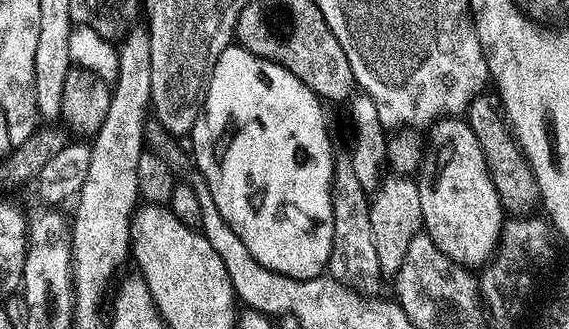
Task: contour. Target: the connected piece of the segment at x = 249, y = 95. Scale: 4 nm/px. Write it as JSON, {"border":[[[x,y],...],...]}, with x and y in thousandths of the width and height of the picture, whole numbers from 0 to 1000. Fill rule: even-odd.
{"border":[[[406,137],[399,149],[392,149],[392,161],[381,176],[359,328],[336,401],[336,426],[339,422],[336,483],[346,492],[344,517],[364,550],[364,562],[371,574],[371,599],[378,599],[378,635],[385,635],[392,672],[399,684],[406,684],[406,696],[413,696],[413,708],[420,708],[420,733],[427,733],[427,745],[434,745],[434,769],[441,769],[441,781],[448,781],[452,799],[513,848],[559,845],[576,815],[582,781],[589,699],[585,675],[589,480],[585,483],[585,435],[578,426],[576,392],[571,389],[571,337],[564,322],[568,322],[566,304],[540,258],[533,258],[533,246],[525,246],[525,234],[518,234],[518,222],[497,210],[497,198],[478,191],[475,179],[464,179],[441,161],[432,143]]]}

